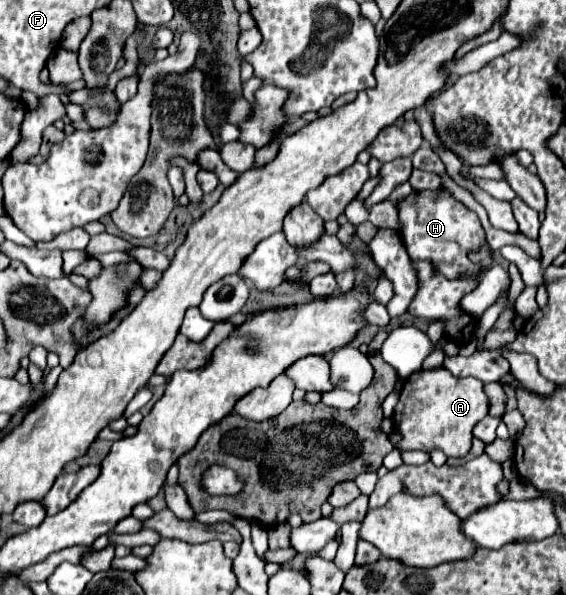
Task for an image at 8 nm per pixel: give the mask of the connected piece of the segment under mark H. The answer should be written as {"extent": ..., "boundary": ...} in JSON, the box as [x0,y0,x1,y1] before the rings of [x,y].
{"extent":[397,189,487,279],"boundary":[[[449,189],[439,191],[411,191],[397,203],[399,233],[413,261],[429,261],[437,275],[447,279],[463,279],[481,273],[481,265],[469,259],[471,251],[487,245],[485,229],[475,211],[467,209],[453,197]]]}

